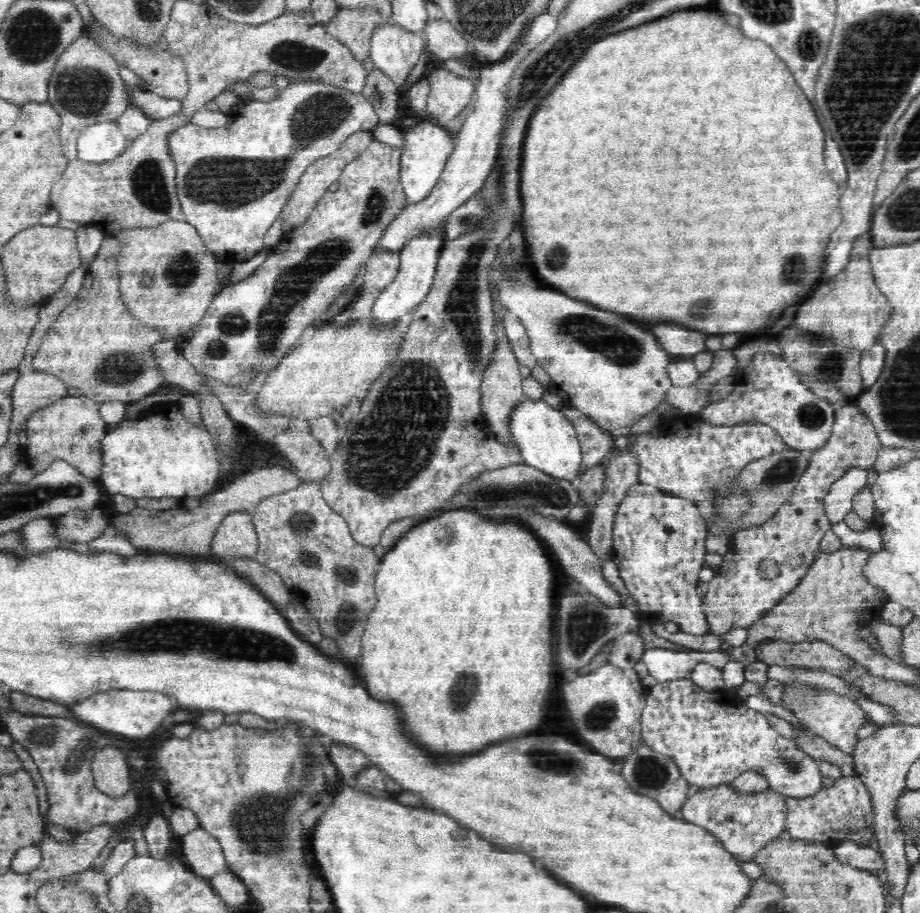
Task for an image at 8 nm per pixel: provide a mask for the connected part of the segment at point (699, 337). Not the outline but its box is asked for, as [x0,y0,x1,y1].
[651,324,707,358]

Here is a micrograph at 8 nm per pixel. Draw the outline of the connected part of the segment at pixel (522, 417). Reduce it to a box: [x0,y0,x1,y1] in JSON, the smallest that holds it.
[510,399,582,483]

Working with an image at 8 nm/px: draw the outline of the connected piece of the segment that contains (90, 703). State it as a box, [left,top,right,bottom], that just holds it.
[74,690,176,738]

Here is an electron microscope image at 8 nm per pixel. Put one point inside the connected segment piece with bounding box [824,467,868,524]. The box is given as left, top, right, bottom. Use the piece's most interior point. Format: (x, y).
(838, 502)

